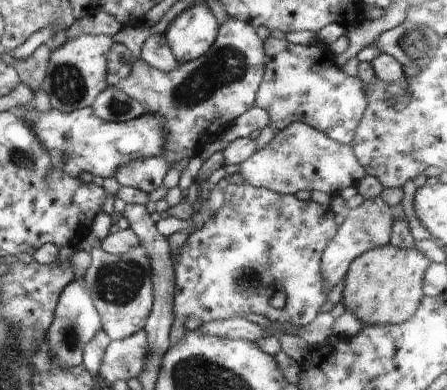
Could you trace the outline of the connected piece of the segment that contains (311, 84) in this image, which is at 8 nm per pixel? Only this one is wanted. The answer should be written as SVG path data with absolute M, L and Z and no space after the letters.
M272 36L262 39L262 42L266 55L265 69L254 105L267 112L269 126L281 131L301 122L333 141L351 144L367 109L368 95L364 83L337 68L337 54L324 44L291 44L285 38Z

